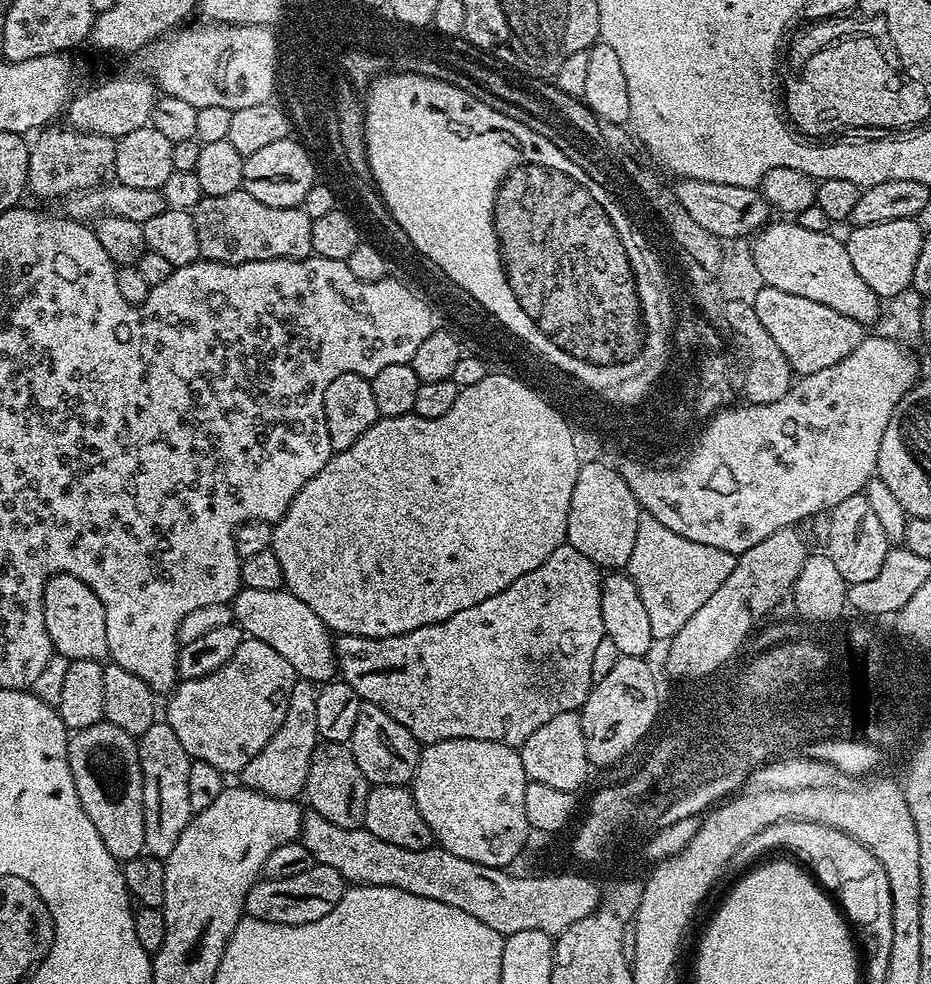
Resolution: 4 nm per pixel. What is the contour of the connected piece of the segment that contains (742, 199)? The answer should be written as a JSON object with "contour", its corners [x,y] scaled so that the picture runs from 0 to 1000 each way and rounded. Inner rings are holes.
{"contour":[[[727,182],[724,187],[724,198],[727,205],[735,210],[737,217],[750,226],[750,230],[763,234],[763,238],[777,243],[811,241],[817,232],[826,227],[831,212],[820,196],[812,191],[780,189],[776,185],[754,185],[753,183]]]}

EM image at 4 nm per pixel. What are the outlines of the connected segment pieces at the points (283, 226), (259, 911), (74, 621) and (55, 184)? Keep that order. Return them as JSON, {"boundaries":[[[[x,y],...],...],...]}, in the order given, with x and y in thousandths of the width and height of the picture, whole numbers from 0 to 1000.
{"boundaries":[[[[264,194],[218,198],[212,205],[208,218],[213,234],[213,254],[220,264],[240,268],[281,266],[294,262],[323,264],[336,259],[333,234],[336,224],[327,216],[325,210],[300,211],[277,205]]],[[[336,877],[333,884],[324,884],[324,888],[316,888],[316,892],[278,893],[264,909],[263,928],[272,935],[294,937],[307,941],[324,941],[329,937],[342,937],[342,933],[350,933],[363,917],[367,917],[372,896],[359,880]]],[[[64,581],[53,585],[43,611],[45,633],[49,636],[52,652],[57,664],[70,667],[70,672],[117,670],[114,652],[114,620],[105,612],[105,604],[79,583]]],[[[52,128],[38,135],[30,152],[30,189],[29,194],[47,203],[60,203],[74,199],[76,195],[87,195],[90,191],[102,191],[108,185],[115,184],[121,178],[122,157],[125,155],[125,142],[118,138],[101,136],[100,134],[86,134],[83,130],[68,128]]]]}

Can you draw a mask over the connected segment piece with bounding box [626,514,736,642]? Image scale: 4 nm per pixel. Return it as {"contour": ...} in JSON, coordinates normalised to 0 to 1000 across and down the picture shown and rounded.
{"contour":[[[695,522],[689,523],[685,530],[685,547],[681,547],[681,563],[677,563],[677,571],[672,575],[672,584],[685,596],[685,604],[694,616],[694,624],[698,624],[698,640],[705,652],[721,650],[733,636],[784,587],[784,579],[788,579],[791,565],[780,559],[771,559],[767,555],[754,555],[754,551],[741,551],[741,547],[733,547],[733,543],[724,543],[724,539],[715,539],[707,526]]]}

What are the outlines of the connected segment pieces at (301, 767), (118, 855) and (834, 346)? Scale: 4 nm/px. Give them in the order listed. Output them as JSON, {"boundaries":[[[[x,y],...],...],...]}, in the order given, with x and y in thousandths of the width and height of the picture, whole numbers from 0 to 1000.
{"boundaries":[[[[318,690],[311,701],[307,730],[303,738],[299,738],[294,750],[290,750],[290,754],[286,754],[286,758],[281,758],[281,762],[273,766],[273,770],[269,770],[269,774],[264,774],[264,778],[256,786],[257,796],[261,800],[280,805],[282,809],[304,813],[318,813],[327,809],[329,787],[333,783],[333,770],[344,752],[339,729],[340,702],[340,696],[335,692]]],[[[108,734],[77,744],[73,754],[73,773],[88,823],[101,835],[110,860],[127,875],[156,869],[155,792],[150,782],[150,757],[147,749]]],[[[821,291],[811,303],[810,312],[818,331],[827,335],[827,343],[836,348],[840,360],[844,360],[856,383],[869,382],[879,376],[887,376],[887,372],[896,372],[896,368],[904,368],[904,364],[909,364],[913,356],[921,354],[930,340],[929,330],[923,329],[917,323],[909,323],[909,319],[900,319],[900,315],[892,315],[892,311],[883,311],[883,307],[873,307],[871,303],[857,303],[857,299],[844,299],[844,295],[831,295]]]]}

